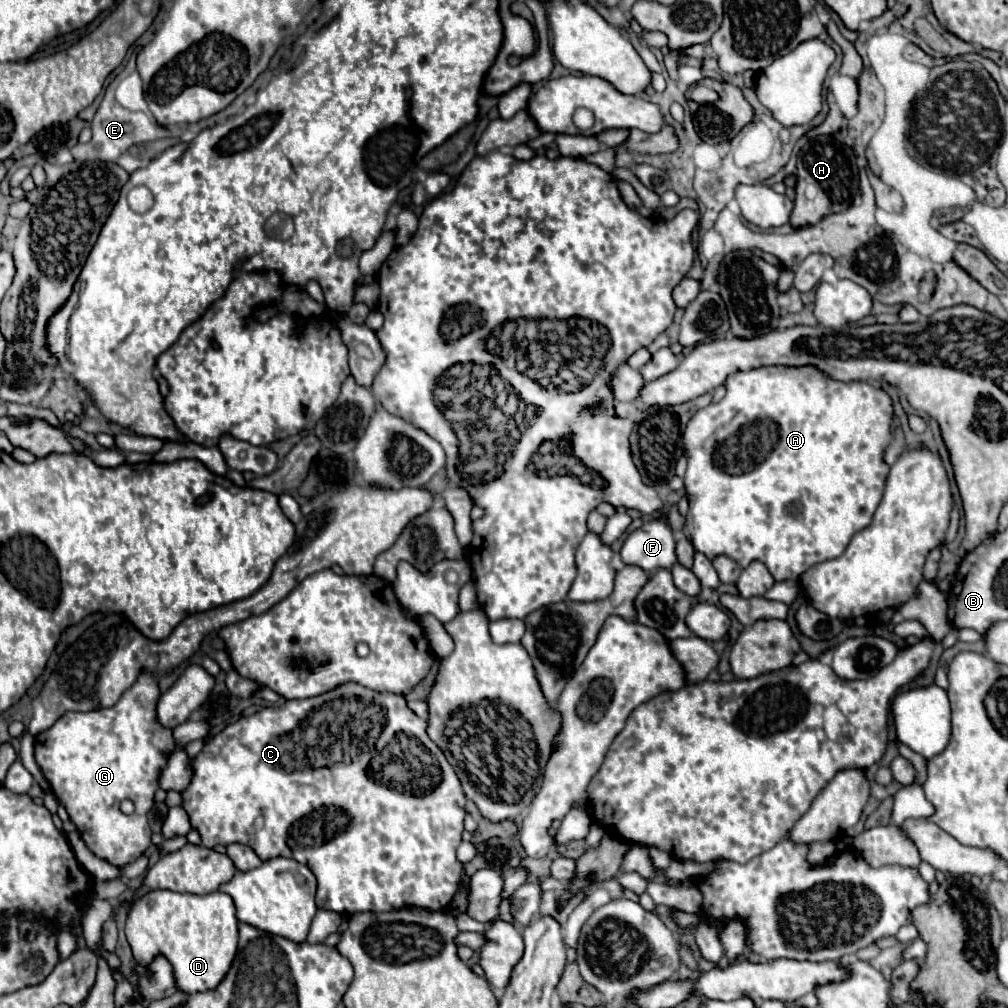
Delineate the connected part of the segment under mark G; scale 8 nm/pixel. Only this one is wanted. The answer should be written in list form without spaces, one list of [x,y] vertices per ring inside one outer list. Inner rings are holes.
[[[142,670],[134,686],[114,706],[90,712],[66,712],[34,738],[36,762],[50,782],[54,796],[70,814],[86,846],[114,866],[134,862],[152,842],[146,814],[154,806],[160,772],[166,768],[168,756],[176,750],[172,730],[160,724],[156,716],[158,698],[156,676]],[[126,798],[134,802],[132,814],[120,810],[120,802]]]

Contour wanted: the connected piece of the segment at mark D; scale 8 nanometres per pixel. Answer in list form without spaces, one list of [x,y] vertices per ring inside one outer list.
[[[150,890],[132,902],[132,908],[126,918],[126,938],[132,946],[134,960],[140,964],[148,964],[156,954],[164,954],[174,966],[176,986],[180,990],[188,994],[214,990],[220,984],[220,980],[226,976],[236,954],[236,946],[238,946],[236,906],[234,906],[234,900],[220,890],[204,896],[180,894],[172,890]]]

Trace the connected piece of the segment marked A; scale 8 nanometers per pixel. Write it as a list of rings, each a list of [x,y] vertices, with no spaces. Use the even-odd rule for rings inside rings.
[[[768,366],[768,368],[750,370],[750,372],[736,372],[726,379],[725,387],[724,398],[718,403],[711,403],[698,410],[690,418],[683,434],[683,449],[688,458],[688,468],[684,474],[684,488],[686,488],[688,502],[692,506],[692,518],[690,518],[690,508],[686,514],[686,524],[684,524],[686,536],[690,536],[694,550],[702,552],[710,560],[714,560],[716,556],[728,556],[740,568],[746,568],[752,560],[760,560],[768,566],[774,580],[778,580],[778,582],[780,580],[798,580],[800,574],[806,572],[806,568],[810,568],[818,562],[824,562],[824,560],[838,558],[846,550],[846,544],[850,542],[850,538],[870,524],[874,510],[882,500],[882,490],[884,490],[884,482],[888,476],[888,464],[884,464],[882,458],[884,458],[884,448],[892,440],[892,432],[890,432],[892,402],[890,402],[888,394],[880,388],[868,386],[866,382],[830,380],[826,374],[822,374],[814,366],[802,366],[802,368]]]

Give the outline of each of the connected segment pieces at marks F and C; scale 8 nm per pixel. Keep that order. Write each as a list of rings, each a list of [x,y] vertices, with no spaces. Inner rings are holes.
[[[650,520],[630,532],[620,550],[620,558],[624,564],[638,566],[644,572],[654,572],[658,568],[670,570],[676,564],[674,548],[676,542],[670,526],[662,520]]]
[[[348,682],[338,686],[332,692],[326,692],[324,696],[316,696],[316,698],[306,698],[306,700],[288,700],[282,706],[268,706],[264,710],[260,710],[254,716],[248,718],[240,718],[238,722],[226,726],[220,734],[216,734],[214,738],[210,738],[202,752],[192,760],[192,768],[194,768],[194,778],[192,784],[182,792],[182,806],[190,816],[192,826],[200,832],[202,836],[202,846],[206,848],[214,848],[216,844],[246,844],[252,846],[256,850],[256,854],[262,860],[270,860],[276,856],[286,856],[286,858],[294,858],[302,864],[306,864],[318,878],[318,894],[316,894],[316,906],[320,910],[332,910],[338,912],[342,916],[346,914],[358,914],[358,912],[392,912],[398,908],[428,908],[428,910],[444,910],[450,906],[456,890],[458,890],[458,882],[462,878],[462,862],[456,858],[456,848],[462,840],[462,830],[464,830],[464,792],[460,786],[460,780],[454,772],[454,768],[448,764],[446,756],[442,754],[442,750],[428,738],[426,734],[426,726],[428,722],[418,718],[406,704],[404,696],[398,694],[380,694],[374,692],[370,688],[364,688],[360,684]],[[372,728],[382,728],[378,740],[372,744]],[[394,732],[410,732],[410,736],[418,736],[418,740],[422,740],[422,744],[426,744],[426,748],[430,748],[430,752],[434,752],[434,756],[438,756],[438,766],[442,768],[442,784],[438,784],[438,788],[434,788],[434,792],[428,792],[426,796],[414,796],[414,794],[406,794],[406,792],[394,792],[392,788],[386,788],[384,784],[378,784],[376,780],[370,780],[370,776],[366,776],[366,768],[372,760],[372,756],[378,756],[378,752],[382,752],[382,748],[386,748],[386,744],[390,742],[390,736],[394,736]],[[328,808],[338,808],[344,812],[346,816],[346,824],[338,824],[340,818],[330,818],[326,814]]]

